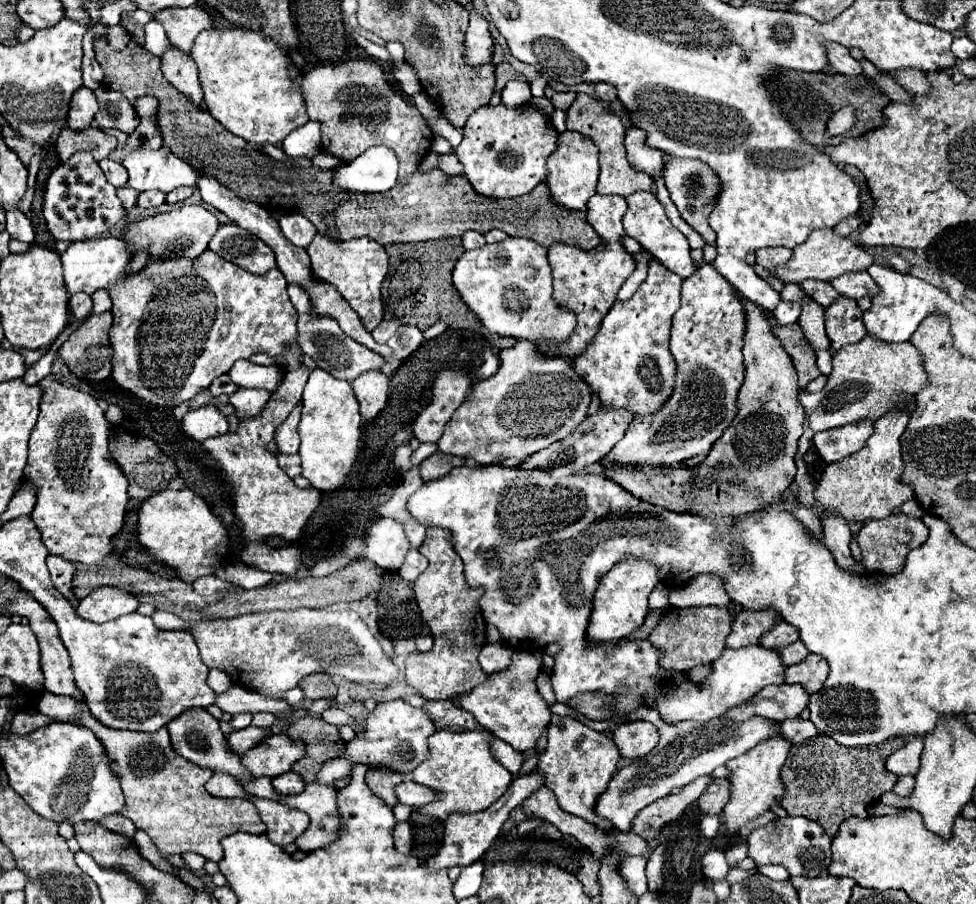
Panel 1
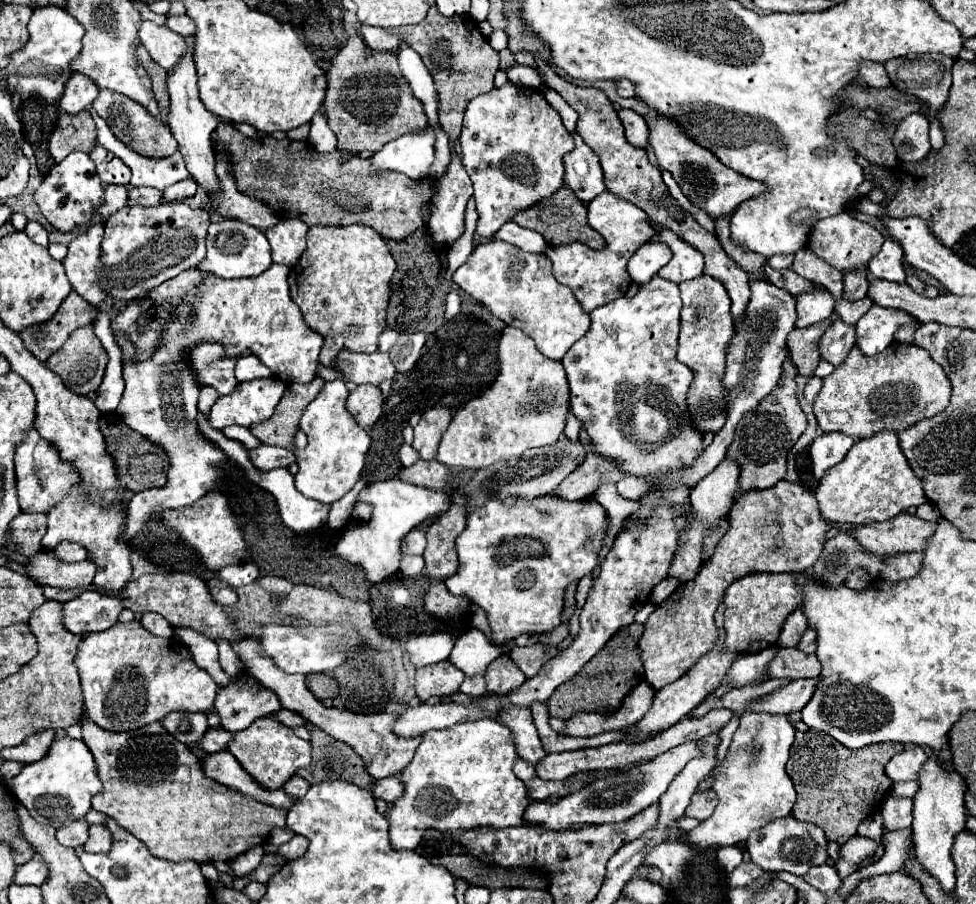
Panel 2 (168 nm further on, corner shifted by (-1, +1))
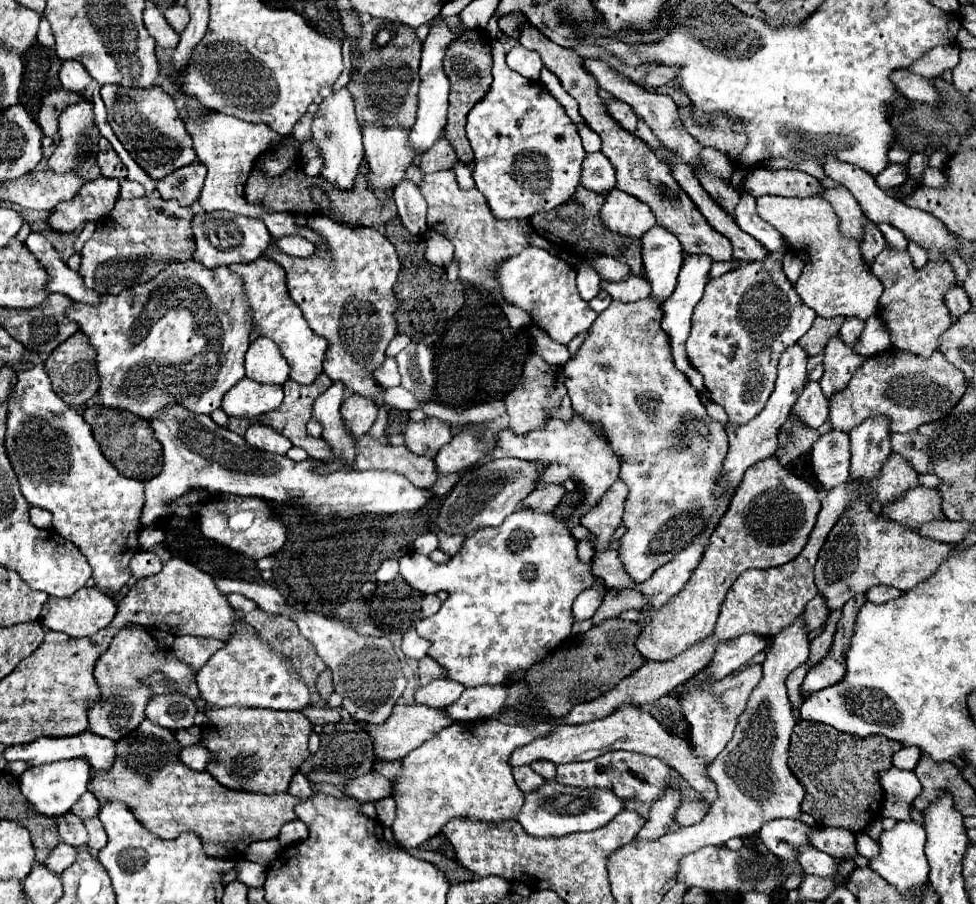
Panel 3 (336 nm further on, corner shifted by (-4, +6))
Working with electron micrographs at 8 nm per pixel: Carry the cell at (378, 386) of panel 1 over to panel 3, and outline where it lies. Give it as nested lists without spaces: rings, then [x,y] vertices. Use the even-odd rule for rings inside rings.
[[[350,395],[340,409],[342,417],[344,417],[344,425],[348,427],[348,431],[352,431],[356,437],[364,435],[370,431],[370,427],[374,425],[376,417],[378,417],[378,407],[374,401],[360,397],[360,395]]]

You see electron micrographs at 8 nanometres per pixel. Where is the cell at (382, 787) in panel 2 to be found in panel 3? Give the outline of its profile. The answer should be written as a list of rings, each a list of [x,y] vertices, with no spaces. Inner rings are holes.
[[[378,773],[360,775],[354,781],[348,781],[344,785],[344,795],[358,799],[358,801],[380,801],[384,797],[390,797],[390,783]]]

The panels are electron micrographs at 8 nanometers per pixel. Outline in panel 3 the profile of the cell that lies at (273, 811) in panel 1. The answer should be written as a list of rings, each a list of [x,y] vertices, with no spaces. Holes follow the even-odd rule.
[[[296,819],[296,821],[286,823],[286,825],[282,827],[282,831],[280,831],[280,835],[278,835],[278,841],[280,841],[282,847],[286,847],[286,845],[292,845],[292,843],[300,843],[300,841],[304,841],[306,837],[308,837],[308,827],[304,825],[304,821]]]

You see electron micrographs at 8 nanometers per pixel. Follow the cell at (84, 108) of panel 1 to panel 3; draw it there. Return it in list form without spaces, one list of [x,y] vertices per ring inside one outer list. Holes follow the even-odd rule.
[[[64,61],[58,77],[60,77],[60,83],[64,89],[76,91],[76,93],[84,91],[88,87],[88,83],[92,81],[92,77],[88,77],[86,69],[78,61]]]

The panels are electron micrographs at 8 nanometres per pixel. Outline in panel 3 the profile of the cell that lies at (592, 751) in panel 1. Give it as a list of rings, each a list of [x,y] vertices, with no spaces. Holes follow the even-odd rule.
[[[514,767],[512,771],[514,771],[512,775],[514,775],[516,785],[518,785],[524,793],[534,791],[534,789],[538,789],[538,787],[544,783],[544,779],[542,779],[538,773],[534,773],[530,767]]]

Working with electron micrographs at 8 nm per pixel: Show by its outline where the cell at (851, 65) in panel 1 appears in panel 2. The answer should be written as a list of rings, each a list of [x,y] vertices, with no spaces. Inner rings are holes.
[[[859,62],[859,76],[857,76],[859,82],[867,84],[867,86],[875,86],[875,88],[883,88],[883,86],[891,86],[891,80],[885,72],[885,68],[877,62]]]

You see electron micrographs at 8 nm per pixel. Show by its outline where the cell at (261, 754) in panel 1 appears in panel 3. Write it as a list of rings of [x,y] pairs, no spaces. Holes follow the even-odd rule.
[[[210,707],[206,723],[200,727],[200,745],[212,753],[208,773],[224,787],[234,791],[284,793],[298,771],[310,757],[308,737],[312,723],[300,711],[274,711],[274,709],[246,709],[246,707]]]

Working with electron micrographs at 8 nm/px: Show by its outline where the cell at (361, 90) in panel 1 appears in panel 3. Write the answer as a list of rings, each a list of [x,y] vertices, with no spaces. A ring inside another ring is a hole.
[[[370,19],[360,35],[360,71],[350,79],[348,91],[356,101],[356,117],[360,125],[404,125],[412,127],[416,121],[418,109],[418,67],[420,67],[420,51],[422,41],[418,39],[416,31],[406,25],[392,27],[394,35],[386,45],[376,45],[376,33],[386,27],[386,21]],[[382,115],[382,117],[380,117]],[[392,121],[392,123],[390,123]]]

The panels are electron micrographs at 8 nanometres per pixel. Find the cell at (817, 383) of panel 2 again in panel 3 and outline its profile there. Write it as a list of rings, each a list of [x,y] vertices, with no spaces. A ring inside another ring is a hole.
[[[808,383],[802,391],[800,399],[796,401],[792,415],[796,415],[806,427],[818,429],[828,419],[828,401],[822,395],[818,383]]]

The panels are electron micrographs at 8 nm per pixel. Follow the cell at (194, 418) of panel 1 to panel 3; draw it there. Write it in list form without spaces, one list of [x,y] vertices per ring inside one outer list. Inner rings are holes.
[[[244,377],[224,395],[222,409],[228,417],[254,419],[256,415],[276,409],[282,403],[282,397],[280,385],[264,385]]]

